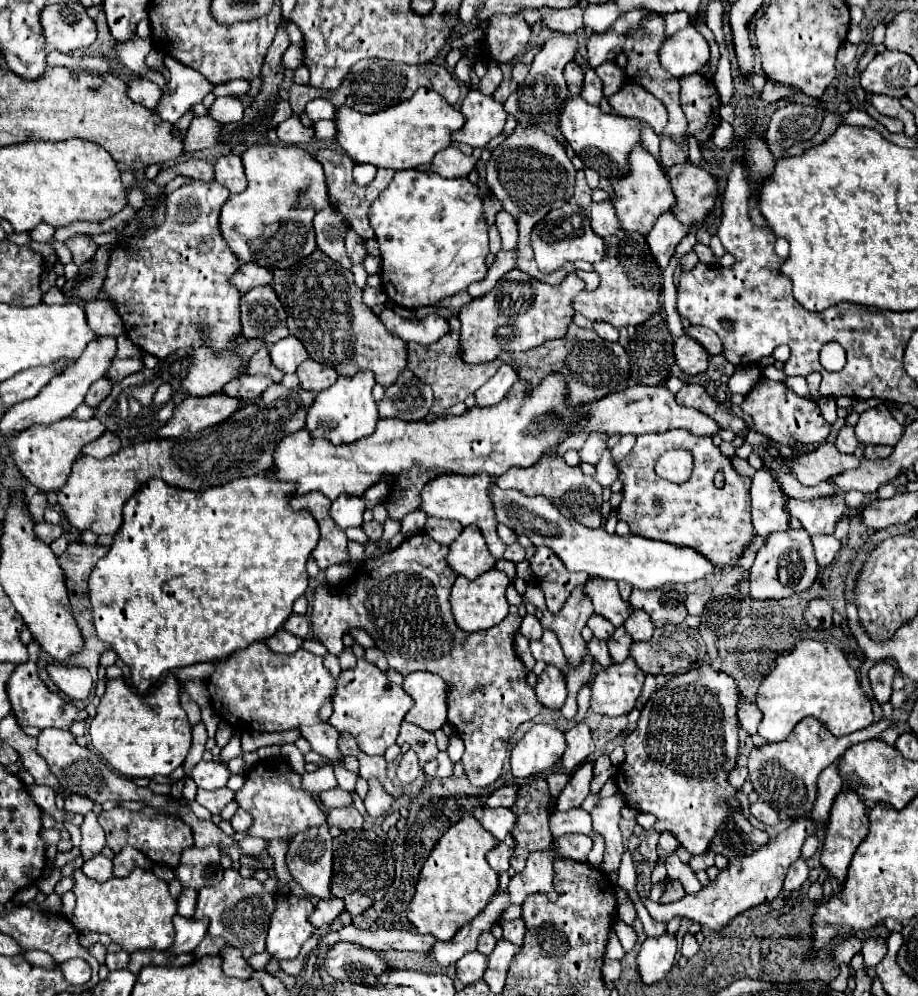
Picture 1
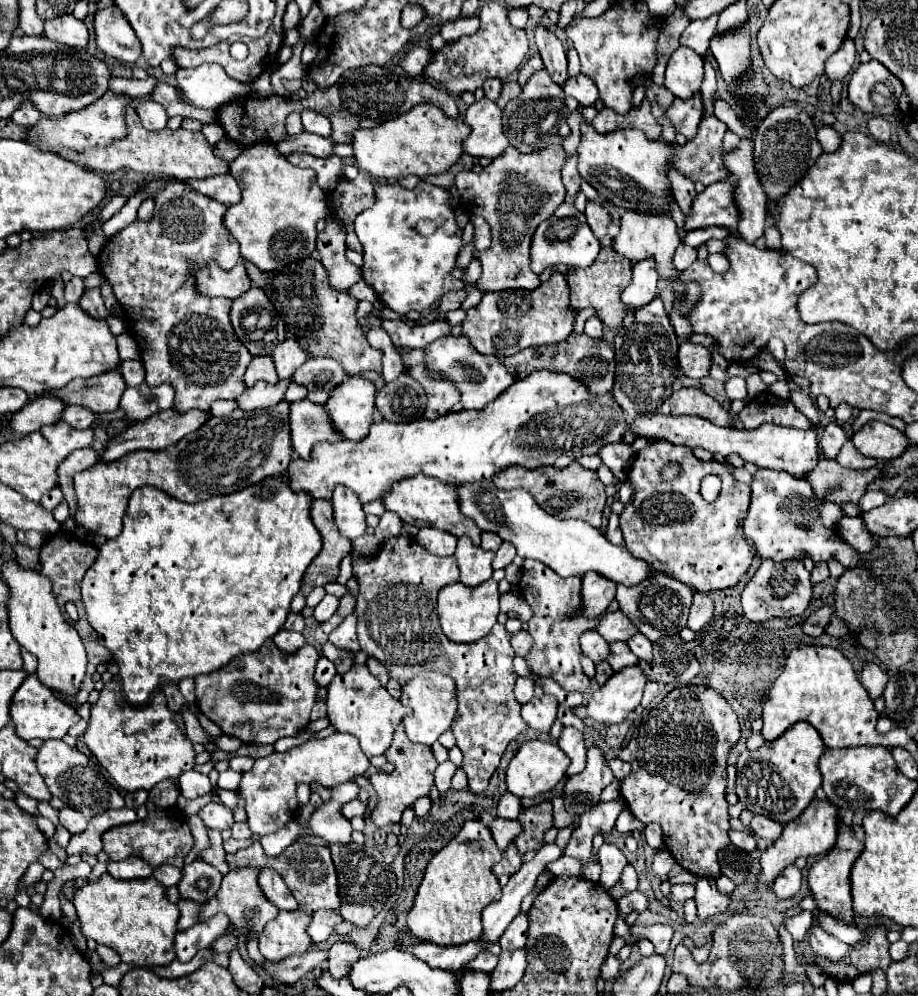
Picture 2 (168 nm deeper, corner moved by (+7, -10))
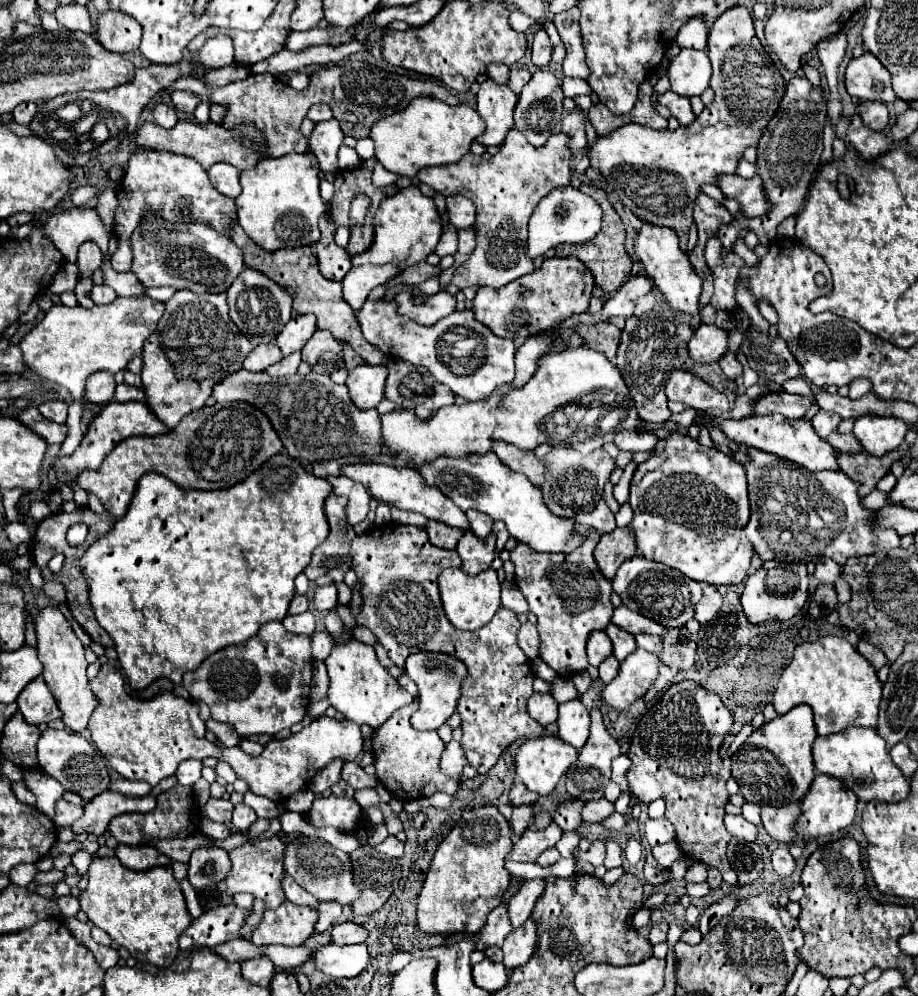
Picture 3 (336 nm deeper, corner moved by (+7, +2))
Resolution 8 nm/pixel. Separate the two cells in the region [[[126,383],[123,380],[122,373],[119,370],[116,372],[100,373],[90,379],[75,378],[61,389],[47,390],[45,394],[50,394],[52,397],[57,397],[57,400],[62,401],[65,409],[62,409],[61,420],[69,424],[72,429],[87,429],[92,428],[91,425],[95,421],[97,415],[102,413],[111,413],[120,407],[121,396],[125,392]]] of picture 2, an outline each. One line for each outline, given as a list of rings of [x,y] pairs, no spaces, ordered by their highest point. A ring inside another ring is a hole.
[[[100,373],[90,379],[75,378],[61,389],[47,390],[45,394],[57,397],[64,406],[79,405],[94,416],[111,413],[120,407],[126,383],[122,373]]]
[[[68,405],[62,409],[61,420],[69,424],[72,429],[87,429],[92,428],[91,425],[95,421],[96,416],[89,409],[81,408],[79,405]]]

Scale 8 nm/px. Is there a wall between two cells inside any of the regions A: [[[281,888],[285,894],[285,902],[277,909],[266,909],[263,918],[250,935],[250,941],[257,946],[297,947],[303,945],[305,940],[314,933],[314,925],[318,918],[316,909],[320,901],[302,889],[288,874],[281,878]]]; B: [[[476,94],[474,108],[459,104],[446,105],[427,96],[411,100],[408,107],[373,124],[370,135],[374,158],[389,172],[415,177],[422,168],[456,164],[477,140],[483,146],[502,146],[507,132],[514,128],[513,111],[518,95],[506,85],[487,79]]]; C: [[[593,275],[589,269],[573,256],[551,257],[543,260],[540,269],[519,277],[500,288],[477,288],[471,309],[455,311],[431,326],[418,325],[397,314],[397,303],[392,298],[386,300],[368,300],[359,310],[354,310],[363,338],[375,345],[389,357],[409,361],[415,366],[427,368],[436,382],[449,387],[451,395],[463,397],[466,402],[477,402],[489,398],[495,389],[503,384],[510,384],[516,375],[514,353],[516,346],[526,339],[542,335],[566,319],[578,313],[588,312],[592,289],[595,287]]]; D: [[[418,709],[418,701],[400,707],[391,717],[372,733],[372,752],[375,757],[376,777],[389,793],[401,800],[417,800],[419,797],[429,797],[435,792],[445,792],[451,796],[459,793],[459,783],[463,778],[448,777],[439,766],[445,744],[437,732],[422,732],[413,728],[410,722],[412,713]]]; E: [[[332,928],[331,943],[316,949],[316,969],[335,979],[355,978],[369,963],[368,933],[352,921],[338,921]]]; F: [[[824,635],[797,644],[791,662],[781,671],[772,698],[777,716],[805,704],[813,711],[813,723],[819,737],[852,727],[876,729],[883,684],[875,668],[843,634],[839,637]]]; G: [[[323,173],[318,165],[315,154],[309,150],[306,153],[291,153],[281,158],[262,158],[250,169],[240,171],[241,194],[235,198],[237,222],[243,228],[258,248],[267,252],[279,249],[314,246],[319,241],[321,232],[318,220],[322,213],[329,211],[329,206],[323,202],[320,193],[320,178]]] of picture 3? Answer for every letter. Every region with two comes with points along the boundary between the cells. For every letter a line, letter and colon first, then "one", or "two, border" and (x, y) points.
A: two, border (286, 900), (288, 899), (295, 904), (306, 905), (315, 909)
B: two, border (475, 107), (485, 126), (484, 131), (476, 139)
C: two, border (470, 309), (473, 316), (496, 336), (510, 339), (516, 345)
D: one
E: two, border (331, 943), (341, 945), (362, 942), (365, 944)
F: one
G: one

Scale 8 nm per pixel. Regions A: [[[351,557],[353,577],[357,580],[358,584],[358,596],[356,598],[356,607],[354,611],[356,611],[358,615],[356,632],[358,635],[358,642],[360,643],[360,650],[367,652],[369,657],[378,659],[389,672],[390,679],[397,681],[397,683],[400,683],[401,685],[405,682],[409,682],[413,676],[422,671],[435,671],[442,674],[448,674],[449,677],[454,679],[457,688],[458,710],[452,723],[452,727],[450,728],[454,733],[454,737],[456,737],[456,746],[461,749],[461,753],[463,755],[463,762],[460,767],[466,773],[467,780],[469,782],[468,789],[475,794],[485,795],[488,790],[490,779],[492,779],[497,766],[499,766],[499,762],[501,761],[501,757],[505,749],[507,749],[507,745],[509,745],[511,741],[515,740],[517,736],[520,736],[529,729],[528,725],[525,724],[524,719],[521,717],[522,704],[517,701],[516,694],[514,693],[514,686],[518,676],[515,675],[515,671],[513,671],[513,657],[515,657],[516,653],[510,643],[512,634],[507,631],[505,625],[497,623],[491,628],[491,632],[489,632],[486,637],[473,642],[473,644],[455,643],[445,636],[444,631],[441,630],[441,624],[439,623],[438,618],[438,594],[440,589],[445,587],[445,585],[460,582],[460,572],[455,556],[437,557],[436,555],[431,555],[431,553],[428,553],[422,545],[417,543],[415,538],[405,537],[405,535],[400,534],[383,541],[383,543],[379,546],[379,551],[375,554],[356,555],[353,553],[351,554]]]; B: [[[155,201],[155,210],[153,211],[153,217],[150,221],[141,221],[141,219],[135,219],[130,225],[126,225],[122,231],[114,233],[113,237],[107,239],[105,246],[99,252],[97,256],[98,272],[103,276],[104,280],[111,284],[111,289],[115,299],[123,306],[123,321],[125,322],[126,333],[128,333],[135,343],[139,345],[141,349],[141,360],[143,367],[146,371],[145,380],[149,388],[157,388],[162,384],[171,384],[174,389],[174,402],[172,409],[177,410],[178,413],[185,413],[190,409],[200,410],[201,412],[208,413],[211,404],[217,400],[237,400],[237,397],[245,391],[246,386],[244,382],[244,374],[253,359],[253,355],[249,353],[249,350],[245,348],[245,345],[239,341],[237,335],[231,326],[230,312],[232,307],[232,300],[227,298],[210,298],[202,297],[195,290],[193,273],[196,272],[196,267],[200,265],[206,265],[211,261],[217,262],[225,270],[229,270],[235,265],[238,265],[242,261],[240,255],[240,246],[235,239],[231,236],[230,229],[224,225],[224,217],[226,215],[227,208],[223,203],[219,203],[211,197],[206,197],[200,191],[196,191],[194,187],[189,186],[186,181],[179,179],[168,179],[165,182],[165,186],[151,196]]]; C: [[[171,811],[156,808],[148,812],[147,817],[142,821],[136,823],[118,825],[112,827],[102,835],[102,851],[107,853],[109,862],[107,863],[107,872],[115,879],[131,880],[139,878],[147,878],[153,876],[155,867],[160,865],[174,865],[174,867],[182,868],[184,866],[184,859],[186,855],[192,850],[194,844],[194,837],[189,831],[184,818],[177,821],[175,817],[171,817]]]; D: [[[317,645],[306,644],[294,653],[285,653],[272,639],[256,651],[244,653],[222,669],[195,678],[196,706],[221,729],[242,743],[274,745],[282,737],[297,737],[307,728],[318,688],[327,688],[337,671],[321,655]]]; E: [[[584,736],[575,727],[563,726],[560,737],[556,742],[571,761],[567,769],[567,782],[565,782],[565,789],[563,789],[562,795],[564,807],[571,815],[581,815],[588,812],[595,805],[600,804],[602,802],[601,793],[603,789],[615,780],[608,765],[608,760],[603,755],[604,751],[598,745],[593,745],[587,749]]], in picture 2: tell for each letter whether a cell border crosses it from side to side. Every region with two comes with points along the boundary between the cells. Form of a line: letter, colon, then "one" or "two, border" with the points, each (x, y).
A: one
B: one
C: two, border (109, 860), (118, 861), (127, 856), (136, 856), (144, 859), (153, 868)
D: two, border (321, 655), (316, 662), (313, 673), (314, 681), (318, 687)
E: two, border (587, 749), (585, 766), (580, 771), (567, 777)

